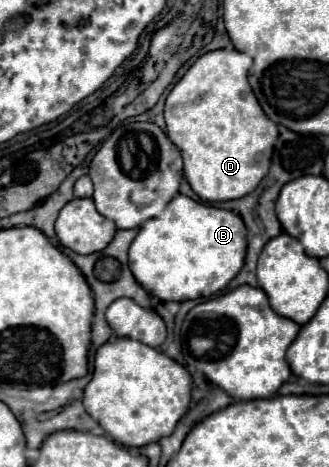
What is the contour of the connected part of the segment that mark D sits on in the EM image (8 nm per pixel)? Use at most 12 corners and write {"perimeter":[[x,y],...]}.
{"perimeter":[[235,48],[197,58],[167,136],[207,202],[247,196],[279,132]]}

